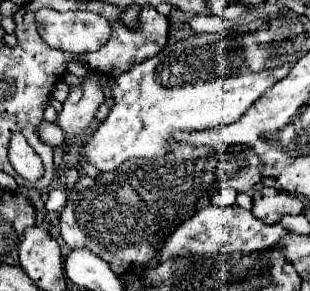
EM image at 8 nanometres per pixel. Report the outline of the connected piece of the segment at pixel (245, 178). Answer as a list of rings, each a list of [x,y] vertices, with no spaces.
[[[179,142],[177,148],[173,148],[161,158],[133,158],[129,162],[123,162],[113,174],[99,174],[97,178],[79,178],[81,184],[75,186],[71,198],[67,200],[69,210],[63,210],[59,218],[61,238],[71,248],[87,248],[95,252],[111,266],[113,272],[127,274],[131,266],[149,262],[155,256],[153,246],[159,244],[175,226],[179,226],[183,218],[189,218],[199,208],[209,206],[211,198],[221,188],[231,186],[237,192],[251,192],[253,186],[261,182],[263,168],[265,166],[261,164],[261,158],[253,152],[251,146],[233,144],[221,152],[217,148],[195,148]]]

